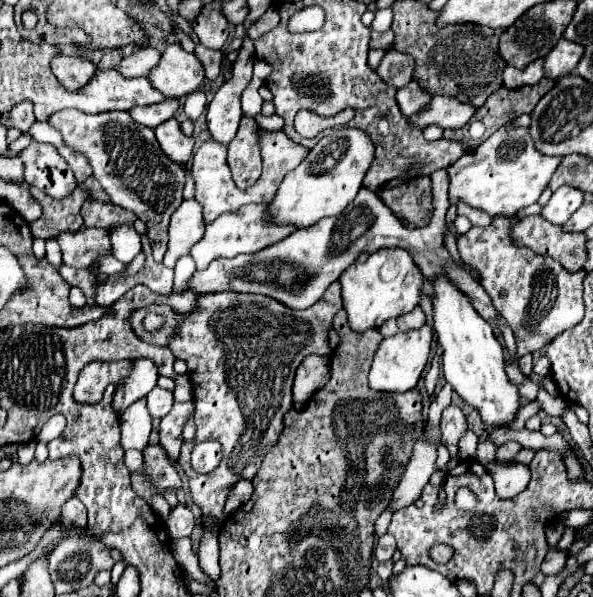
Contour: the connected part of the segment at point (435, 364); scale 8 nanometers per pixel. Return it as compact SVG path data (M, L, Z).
M437 355L432 359L431 368L425 377L424 385L429 395L434 394L434 390L437 386L437 380L441 373L439 359L440 357Z

